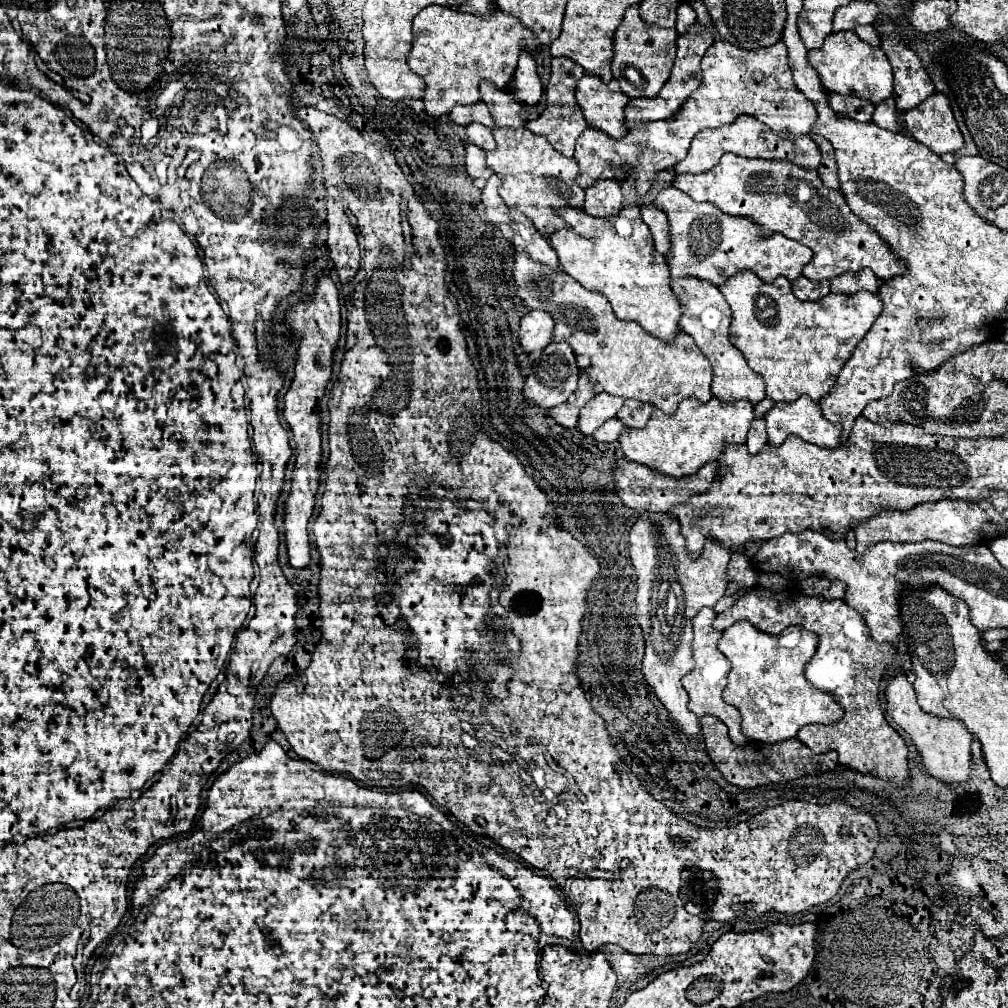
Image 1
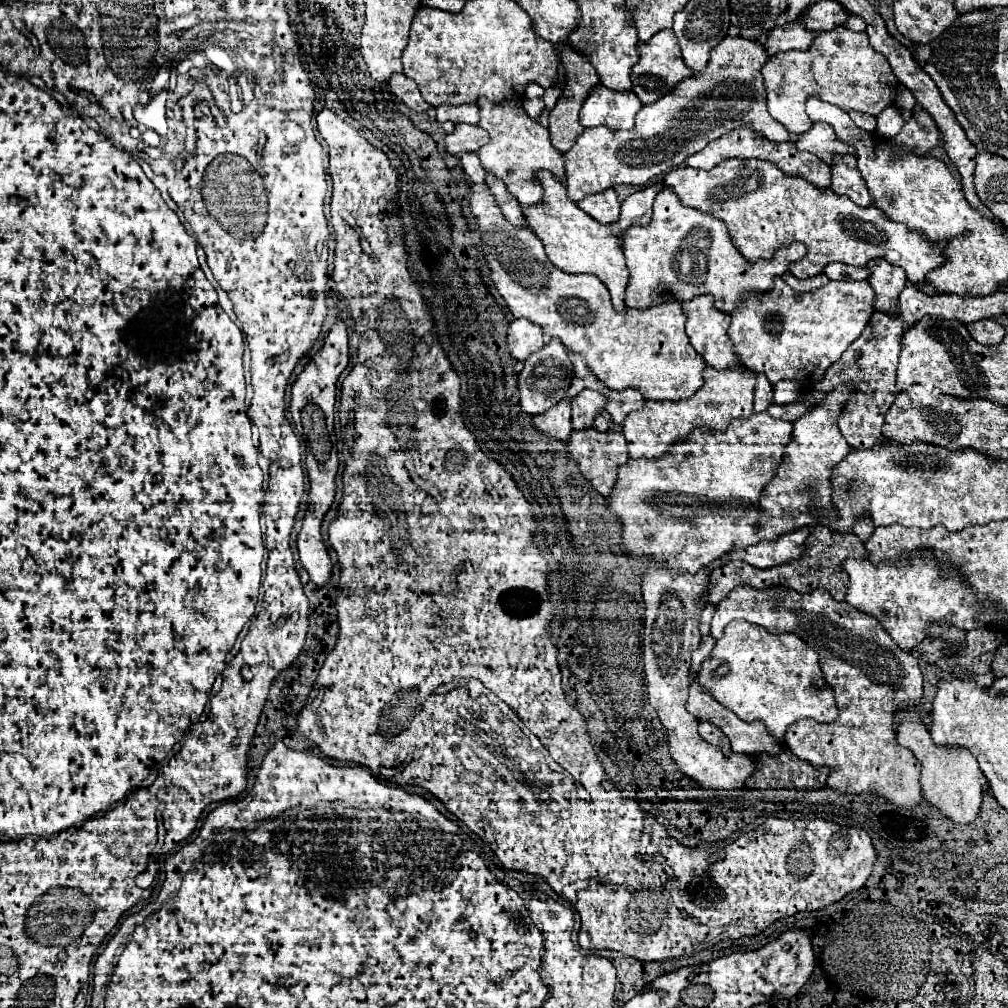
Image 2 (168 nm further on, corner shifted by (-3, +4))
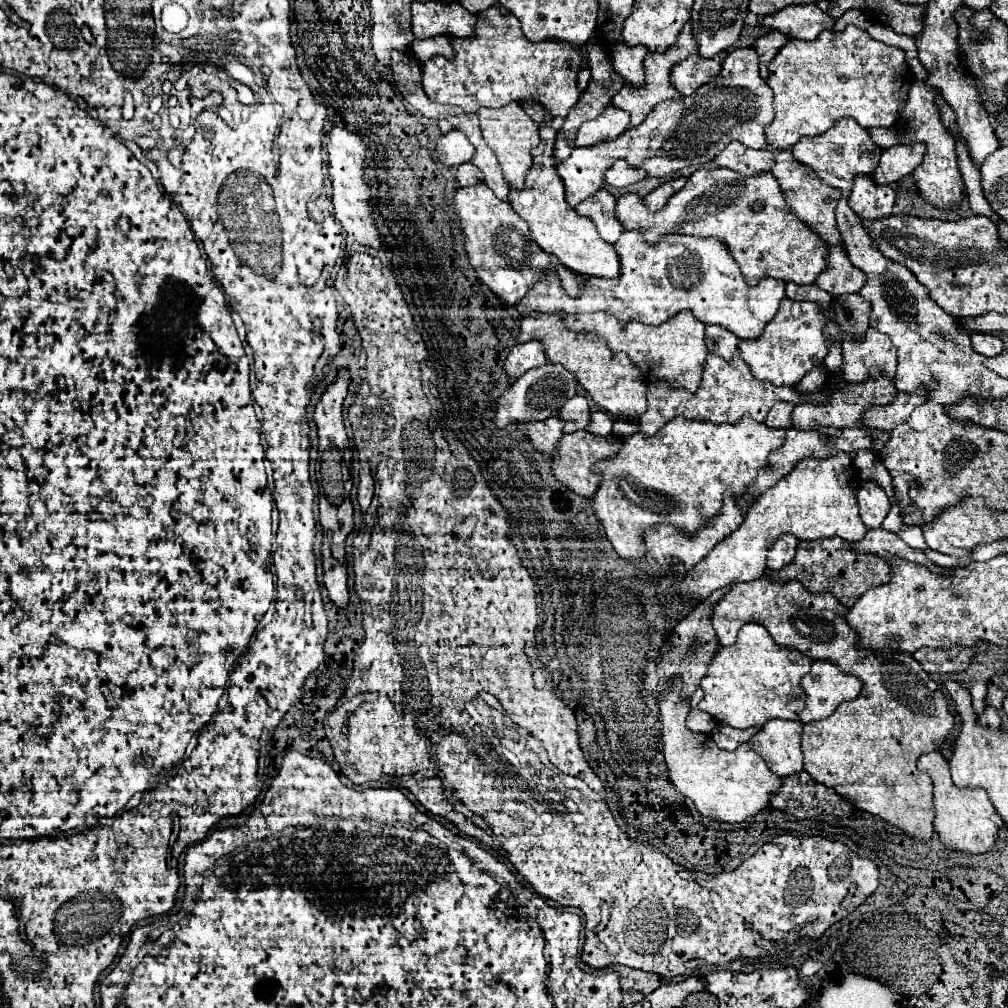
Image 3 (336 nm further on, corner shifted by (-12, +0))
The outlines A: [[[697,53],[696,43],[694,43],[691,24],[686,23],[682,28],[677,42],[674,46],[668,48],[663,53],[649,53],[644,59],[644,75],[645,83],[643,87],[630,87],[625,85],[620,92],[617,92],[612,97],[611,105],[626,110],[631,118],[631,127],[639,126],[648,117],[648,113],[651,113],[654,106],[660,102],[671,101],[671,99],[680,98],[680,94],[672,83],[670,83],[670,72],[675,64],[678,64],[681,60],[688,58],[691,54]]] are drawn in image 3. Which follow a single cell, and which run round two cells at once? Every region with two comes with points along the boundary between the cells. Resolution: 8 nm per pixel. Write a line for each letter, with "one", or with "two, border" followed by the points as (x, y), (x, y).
A: one

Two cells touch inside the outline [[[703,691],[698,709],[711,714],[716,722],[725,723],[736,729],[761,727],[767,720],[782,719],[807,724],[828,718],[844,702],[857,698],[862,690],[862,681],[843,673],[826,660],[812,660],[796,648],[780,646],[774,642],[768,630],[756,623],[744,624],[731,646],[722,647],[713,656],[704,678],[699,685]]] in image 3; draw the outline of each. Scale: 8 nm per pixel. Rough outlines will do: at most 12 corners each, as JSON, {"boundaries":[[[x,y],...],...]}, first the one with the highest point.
{"boundaries":[[[744,624],[698,709],[736,729],[799,721],[814,661]],[[815,660],[801,682],[799,722],[828,718],[862,681]]]}

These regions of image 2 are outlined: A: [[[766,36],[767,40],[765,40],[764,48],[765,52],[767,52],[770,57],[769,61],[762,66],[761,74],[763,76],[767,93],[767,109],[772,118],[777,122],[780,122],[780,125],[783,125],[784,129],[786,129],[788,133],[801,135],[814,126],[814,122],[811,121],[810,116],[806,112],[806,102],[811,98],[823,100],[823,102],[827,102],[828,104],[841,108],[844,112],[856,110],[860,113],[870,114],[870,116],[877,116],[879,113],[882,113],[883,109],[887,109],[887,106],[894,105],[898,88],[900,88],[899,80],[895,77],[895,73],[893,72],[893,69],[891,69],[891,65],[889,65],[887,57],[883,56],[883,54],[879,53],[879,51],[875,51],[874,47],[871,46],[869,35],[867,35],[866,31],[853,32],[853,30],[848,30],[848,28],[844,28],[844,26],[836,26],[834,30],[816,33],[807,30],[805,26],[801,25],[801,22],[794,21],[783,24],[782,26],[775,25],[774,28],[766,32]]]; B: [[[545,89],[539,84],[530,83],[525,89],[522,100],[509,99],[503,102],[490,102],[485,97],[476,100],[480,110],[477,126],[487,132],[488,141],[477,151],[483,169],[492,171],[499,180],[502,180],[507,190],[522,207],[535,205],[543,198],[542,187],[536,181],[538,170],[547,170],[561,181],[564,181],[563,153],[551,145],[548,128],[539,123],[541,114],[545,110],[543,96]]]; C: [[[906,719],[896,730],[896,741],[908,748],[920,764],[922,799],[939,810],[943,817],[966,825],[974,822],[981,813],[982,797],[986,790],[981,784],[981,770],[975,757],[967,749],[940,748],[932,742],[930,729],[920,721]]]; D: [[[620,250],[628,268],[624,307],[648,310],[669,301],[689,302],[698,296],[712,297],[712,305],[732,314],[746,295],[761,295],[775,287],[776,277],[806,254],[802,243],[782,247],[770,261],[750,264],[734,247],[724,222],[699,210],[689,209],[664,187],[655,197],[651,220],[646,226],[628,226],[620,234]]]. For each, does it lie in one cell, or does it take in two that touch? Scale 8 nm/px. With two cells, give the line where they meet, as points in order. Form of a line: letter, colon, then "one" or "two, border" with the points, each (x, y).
A: two, border (816, 33), (810, 45), (804, 50), (788, 49), (770, 56)
B: two, border (521, 100), (520, 102), (524, 110), (538, 122)
C: one
D: one

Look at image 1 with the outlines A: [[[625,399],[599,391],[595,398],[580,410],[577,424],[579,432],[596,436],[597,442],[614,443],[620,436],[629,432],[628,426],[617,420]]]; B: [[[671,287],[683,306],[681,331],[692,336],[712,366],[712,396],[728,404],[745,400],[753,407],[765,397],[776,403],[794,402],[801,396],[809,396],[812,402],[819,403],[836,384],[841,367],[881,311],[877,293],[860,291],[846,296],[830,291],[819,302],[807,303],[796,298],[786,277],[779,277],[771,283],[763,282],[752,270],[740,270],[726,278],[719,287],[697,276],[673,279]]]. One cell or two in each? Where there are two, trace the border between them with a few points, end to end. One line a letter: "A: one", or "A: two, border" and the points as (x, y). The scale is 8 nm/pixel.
A: two, border (616, 418), (612, 417), (606, 420), (593, 433), (594, 435)
B: two, border (719, 287), (731, 313), (729, 341), (762, 379), (766, 396)

